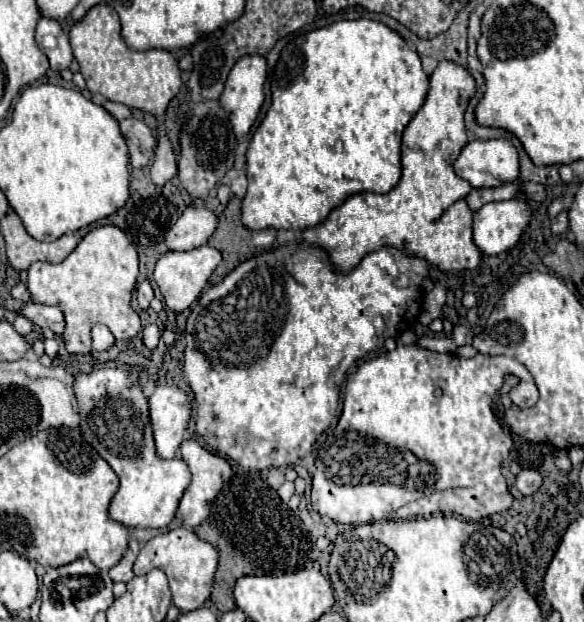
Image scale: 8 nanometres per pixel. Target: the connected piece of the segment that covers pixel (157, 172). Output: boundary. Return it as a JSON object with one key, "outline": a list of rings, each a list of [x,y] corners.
{"outline":[[[160,135],[158,139],[160,143],[156,145],[156,155],[154,155],[154,163],[152,163],[152,181],[156,185],[164,185],[168,179],[172,179],[176,175],[176,155],[172,149],[172,143],[168,141],[166,135]]]}

